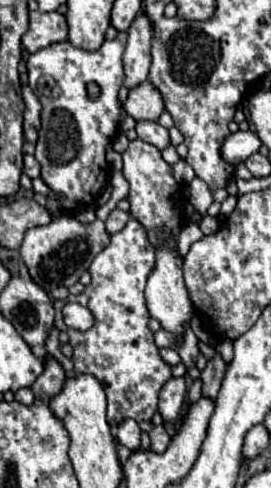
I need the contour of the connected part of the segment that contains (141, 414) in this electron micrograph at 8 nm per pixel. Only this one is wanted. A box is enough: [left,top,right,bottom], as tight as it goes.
[54,219,172,429]

